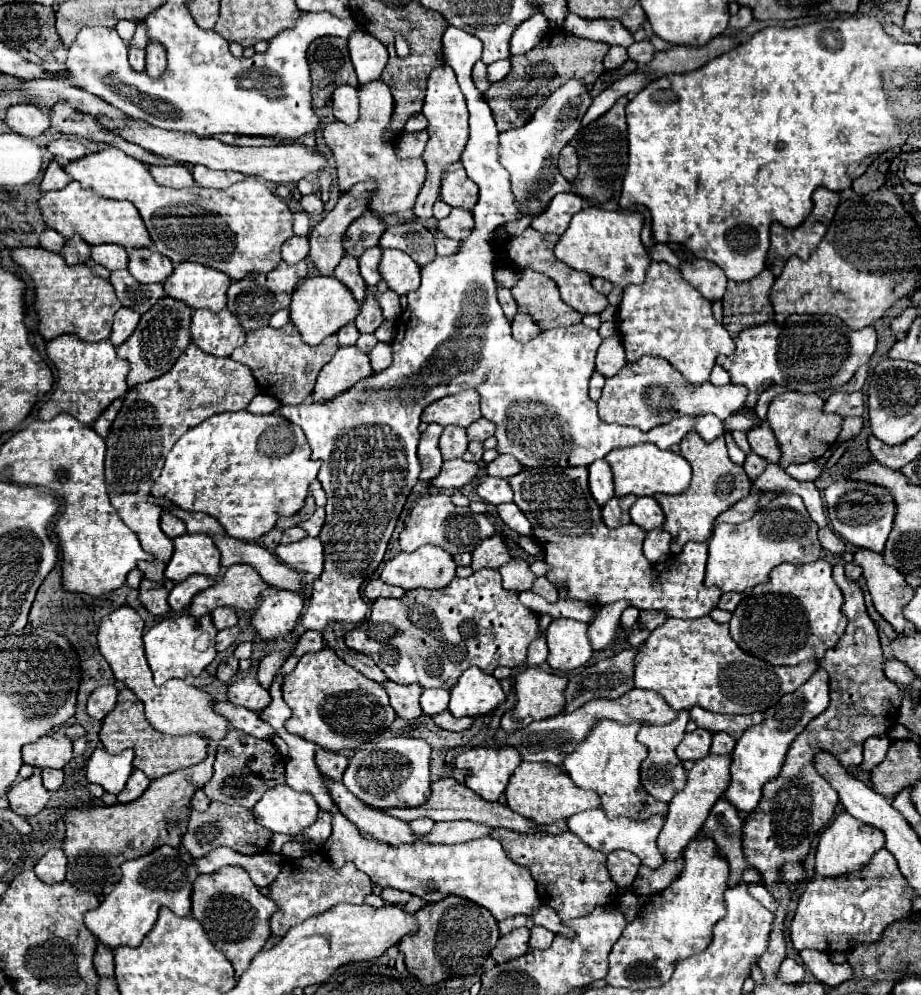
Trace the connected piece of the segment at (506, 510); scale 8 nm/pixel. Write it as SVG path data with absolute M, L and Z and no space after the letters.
M515 502L497 506L497 514L499 514L499 518L501 518L511 530L515 530L515 532L519 532L519 534L531 534L531 524L529 524L529 520L525 518L525 514L517 508Z

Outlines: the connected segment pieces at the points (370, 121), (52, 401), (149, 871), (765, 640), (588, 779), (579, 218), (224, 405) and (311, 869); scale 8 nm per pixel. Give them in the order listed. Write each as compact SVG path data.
M373 80L365 86L359 86L359 104L361 104L361 116L353 126L345 126L343 122L331 122L323 128L325 142L331 148L337 162L341 192L347 192L357 182L375 178L377 192L371 198L371 206L369 206L371 212L393 214L393 212L413 210L415 198L425 182L425 162L421 158L397 160L395 144L383 142L381 138L393 112L393 98L389 86L381 80Z
M63 334L51 342L47 342L47 356L53 360L57 368L57 388L53 396L43 404L39 418L51 420L57 414L71 414L81 424L93 428L99 414L117 398L121 398L129 386L125 382L129 364L115 354L115 346L109 340L93 342L79 342L77 336Z
M161 846L151 854L129 860L121 866L123 878L117 882L113 892L105 900L85 914L85 926L99 944L115 950L119 946L139 946L147 932L157 920L157 910L167 906L177 916L187 916L191 912L191 890L199 876L193 864L193 856L181 846L173 850L171 846Z
M817 560L801 566L781 564L773 568L771 580L767 584L759 584L753 590L749 590L729 622L731 636L741 646L741 650L777 666L795 666L805 660L815 660L815 662L821 660L823 654L837 644L837 640L841 638L847 626L847 618L841 612L843 594L839 586L833 582L829 566L831 564L825 560Z
M603 720L591 730L585 742L581 742L581 746L577 746L577 750L569 754L563 762L573 784L599 794L601 808L607 814L607 818L627 816L635 820L645 820L655 814L667 814L667 804L649 796L641 786L639 768L641 762L647 758L647 750L635 738L639 728L641 726L637 722L621 726L619 722Z
M587 206L573 216L569 228L565 230L565 234L561 234L555 246L555 256L573 270L605 278L621 288L629 284L643 284L651 258L641 244L641 228L643 216L639 212L619 214L597 206Z
M189 344L189 348L179 356L167 374L127 392L123 408L107 436L105 480L113 508L137 534L141 546L155 558L137 566L143 572L143 578L163 584L163 572L173 554L171 538L167 538L159 528L161 508L147 500L169 450L193 426L201 424L213 414L245 410L255 396L257 382L247 366L241 366L231 358L213 358L193 344Z
M321 852L305 856L301 860L289 860L277 880L269 886L269 898L273 898L273 902L277 904L277 912L269 918L271 932L275 936L283 936L289 928L305 922L311 916L327 912L339 902L363 904L363 898L371 894L371 888L373 884L369 882L369 878L365 878L365 874L361 874L353 864L345 864L341 870L333 870L331 862Z

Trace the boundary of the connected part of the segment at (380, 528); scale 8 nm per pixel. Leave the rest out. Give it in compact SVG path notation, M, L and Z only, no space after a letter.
M449 26L443 36L443 56L445 64L449 64L457 76L457 82L463 90L469 108L469 142L461 154L463 168L467 176L479 186L479 202L473 208L475 230L461 244L459 254L455 256L437 256L429 266L421 268L421 286L415 292L409 292L409 306L401 314L401 322L397 324L397 336L391 344L393 348L393 364L373 374L371 378L361 380L353 390L337 396L325 404L303 402L299 406L283 406L281 416L299 424L307 436L307 442L313 450L313 458L323 460L325 464L319 470L317 480L327 494L327 520L321 530L321 540L325 546L325 570L319 580L313 584L313 598L307 606L307 612L301 618L301 624L307 630L323 632L331 622L343 624L359 624L363 622L369 606L361 598L361 584L377 570L383 560L387 542L393 534L397 518L403 510L403 504L411 492L411 488L419 480L419 459L417 446L419 442L419 418L425 406L431 402L461 392L465 388L477 390L480 396L482 417L495 424L497 452L511 454L525 468L541 468L541 466L589 466L597 458L605 458L615 448L635 446L643 442L651 442L661 450L669 450L673 444L679 444L681 438L695 430L703 440L711 442L721 430L721 420L713 414L703 414L695 418L677 418L677 422L657 426L649 432L641 432L637 428L605 424L597 416L597 404L589 398L587 386L589 378L595 370L595 354L601 344L601 336L595 329L587 328L582 322L575 326L561 326L543 330L533 340L521 344L511 336L511 322L505 318L501 304L495 292L495 238L493 232L497 226L507 224L517 218L517 208L513 202L509 174L497 162L497 126L493 122L491 110L479 90L471 80L471 68L481 58L483 44L477 36L467 34L465 30Z

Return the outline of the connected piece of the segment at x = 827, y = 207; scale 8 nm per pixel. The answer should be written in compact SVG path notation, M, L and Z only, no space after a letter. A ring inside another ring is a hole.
M817 188L813 192L813 210L811 210L809 218L801 226L785 228L785 226L775 222L771 226L771 248L769 248L769 254L767 254L767 270L771 270L775 276L779 276L781 270L783 270L783 264L791 256L799 256L801 260L807 260L815 252L817 244L823 240L823 236L825 236L825 232L827 232L827 228L829 228L829 224L833 220L833 214L837 210L837 204L839 204L839 194L837 192L831 192L827 188Z

